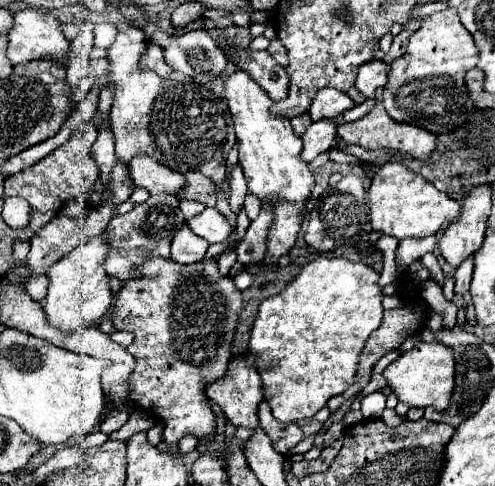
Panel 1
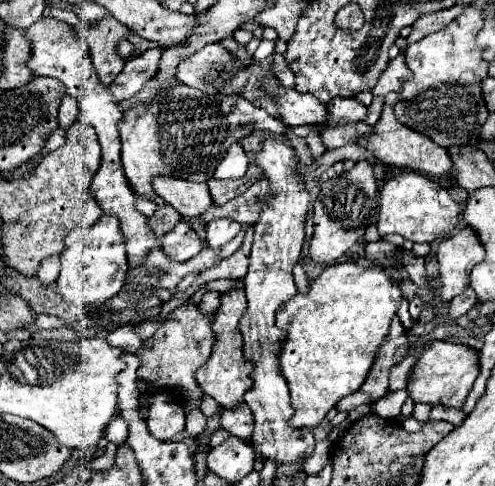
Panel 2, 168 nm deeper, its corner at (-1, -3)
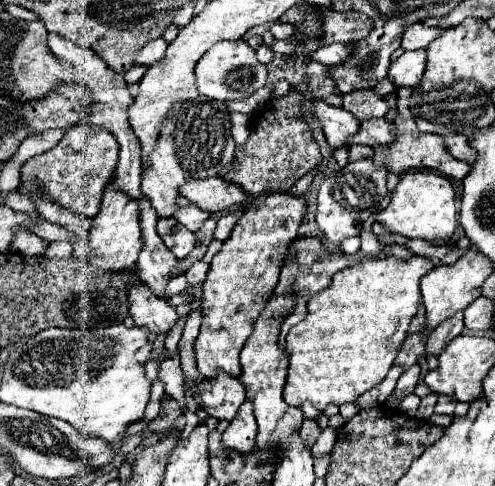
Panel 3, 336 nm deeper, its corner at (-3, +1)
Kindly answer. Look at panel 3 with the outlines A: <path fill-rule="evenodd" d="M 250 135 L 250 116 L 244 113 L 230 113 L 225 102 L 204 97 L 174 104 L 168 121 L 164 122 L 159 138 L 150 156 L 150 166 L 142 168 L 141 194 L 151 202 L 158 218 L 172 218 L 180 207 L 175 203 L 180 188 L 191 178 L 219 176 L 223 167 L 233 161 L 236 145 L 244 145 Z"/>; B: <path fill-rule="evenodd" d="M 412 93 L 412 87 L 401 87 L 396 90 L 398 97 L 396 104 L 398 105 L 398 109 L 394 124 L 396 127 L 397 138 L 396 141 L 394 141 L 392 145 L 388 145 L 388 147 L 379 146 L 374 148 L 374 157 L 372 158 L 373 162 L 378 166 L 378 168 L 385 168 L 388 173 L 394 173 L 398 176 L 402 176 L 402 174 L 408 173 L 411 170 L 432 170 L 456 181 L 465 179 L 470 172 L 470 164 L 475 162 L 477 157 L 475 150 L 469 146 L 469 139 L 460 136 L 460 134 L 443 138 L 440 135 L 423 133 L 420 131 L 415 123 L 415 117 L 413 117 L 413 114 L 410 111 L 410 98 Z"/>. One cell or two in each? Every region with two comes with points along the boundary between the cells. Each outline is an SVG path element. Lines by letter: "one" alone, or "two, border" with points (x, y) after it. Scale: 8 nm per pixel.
A: two, border (230, 113), (230, 134), (236, 144)
B: two, border (444, 138), (444, 147), (453, 156), (460, 160), (465, 160), (469, 164)

